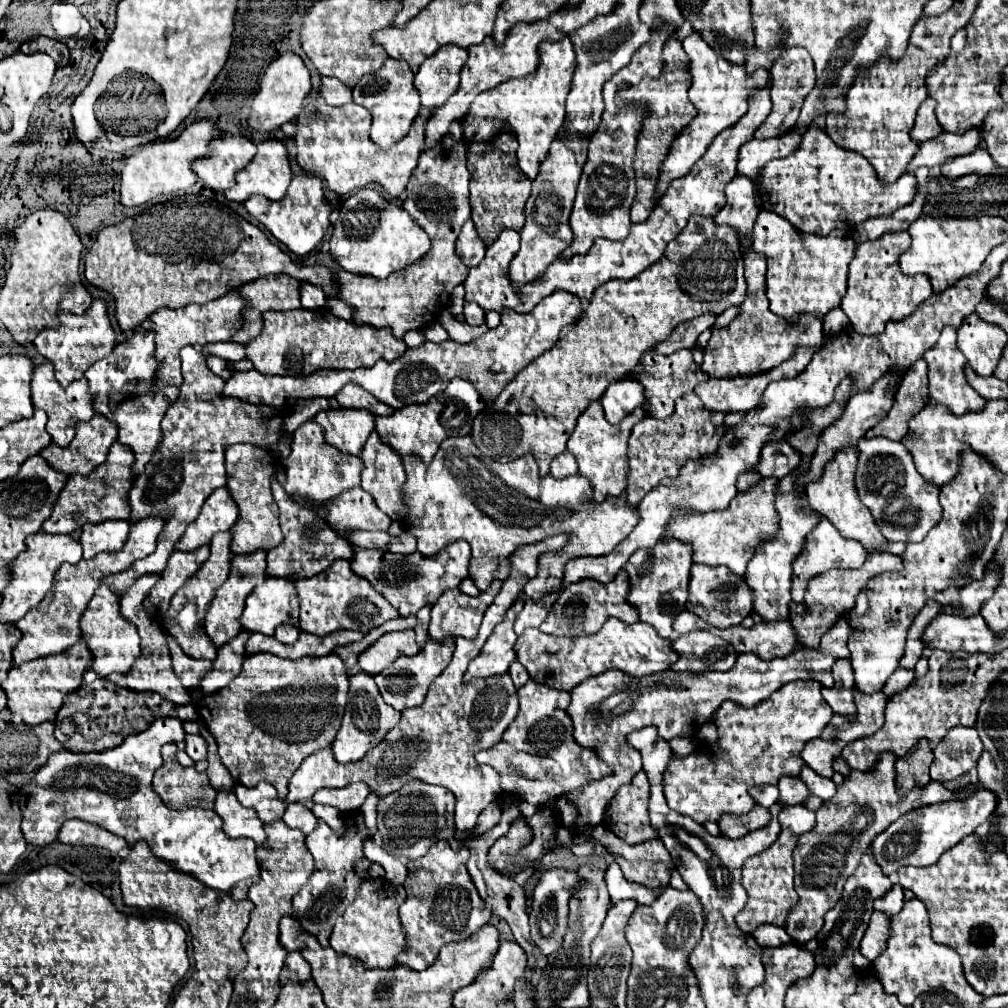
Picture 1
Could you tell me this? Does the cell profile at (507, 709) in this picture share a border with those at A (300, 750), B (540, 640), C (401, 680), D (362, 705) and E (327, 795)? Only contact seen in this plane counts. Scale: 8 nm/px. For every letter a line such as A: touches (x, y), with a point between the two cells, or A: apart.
A: touches (270, 784)
B: apart
C: touches (433, 680)
D: touches (384, 736)
E: touches (342, 787)

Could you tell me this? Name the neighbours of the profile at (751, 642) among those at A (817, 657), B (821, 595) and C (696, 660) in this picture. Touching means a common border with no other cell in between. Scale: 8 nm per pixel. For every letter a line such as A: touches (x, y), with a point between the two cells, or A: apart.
A: touches (771, 658)
B: touches (794, 632)
C: touches (732, 646)

